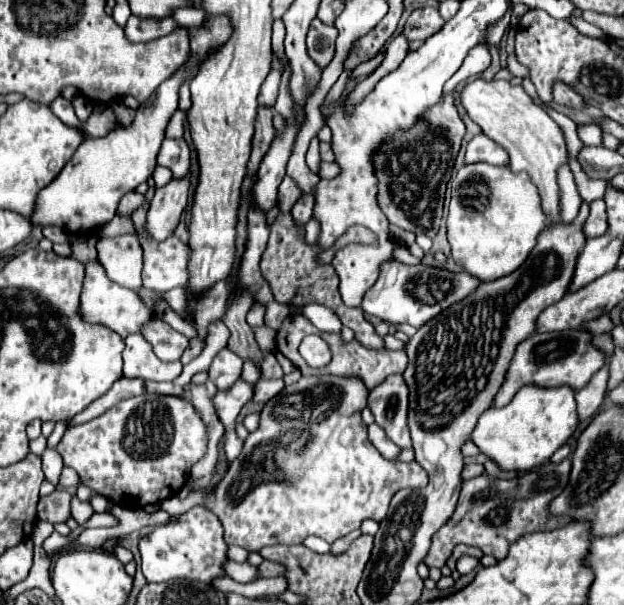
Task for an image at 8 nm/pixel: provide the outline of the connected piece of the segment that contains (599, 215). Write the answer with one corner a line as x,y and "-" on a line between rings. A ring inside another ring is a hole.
593,201
591,203
591,215
585,223
585,235
587,237
597,237
607,231
607,213
605,213
605,201

